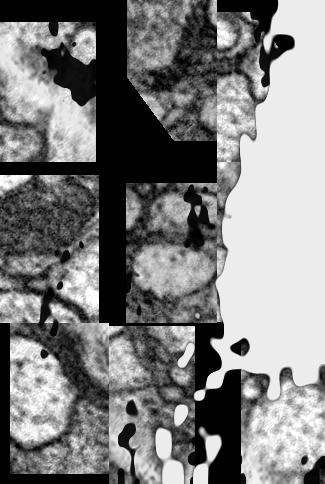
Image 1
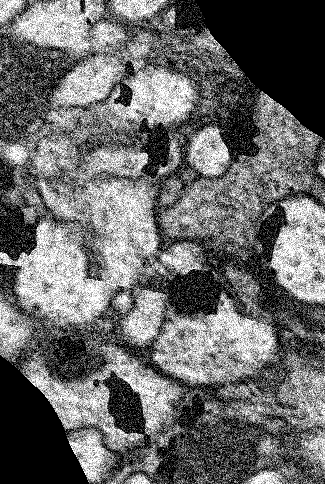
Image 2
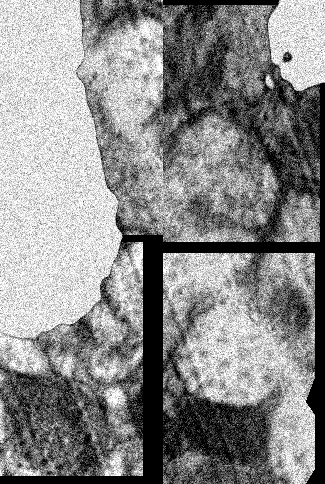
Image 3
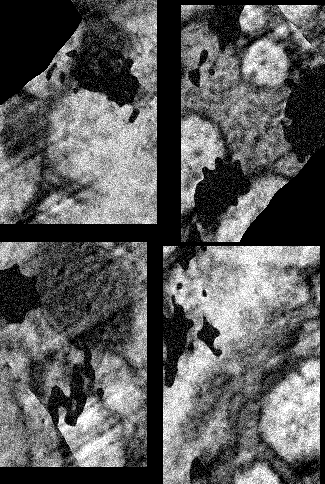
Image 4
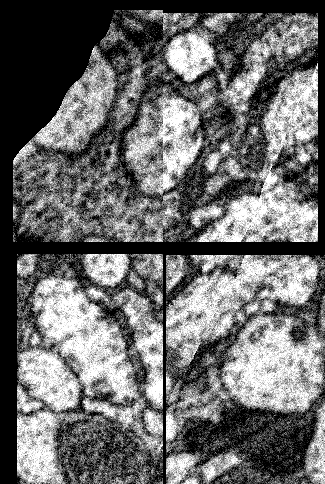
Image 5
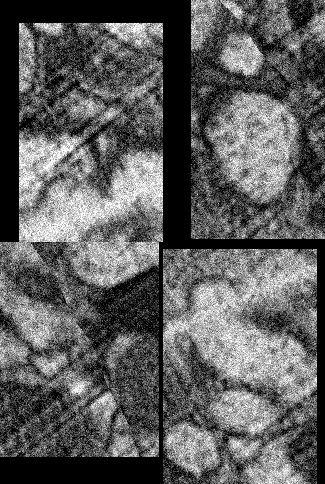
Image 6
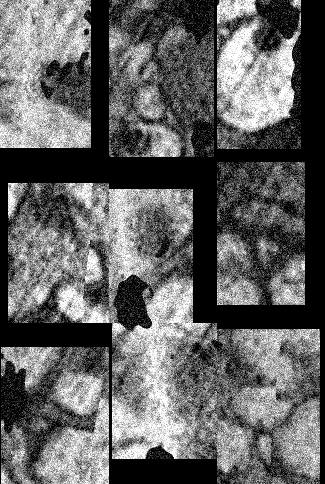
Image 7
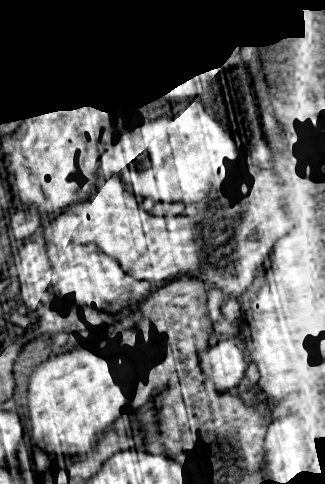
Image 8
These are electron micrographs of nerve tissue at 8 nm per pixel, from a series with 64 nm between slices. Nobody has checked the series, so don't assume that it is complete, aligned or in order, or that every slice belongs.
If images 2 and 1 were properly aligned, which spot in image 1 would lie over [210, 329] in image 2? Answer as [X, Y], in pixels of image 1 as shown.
[19, 34]

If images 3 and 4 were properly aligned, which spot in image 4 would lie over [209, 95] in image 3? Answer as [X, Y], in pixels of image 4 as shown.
[218, 373]

